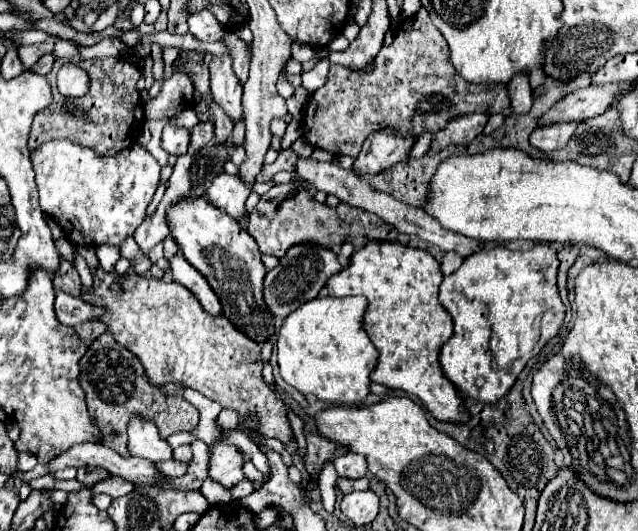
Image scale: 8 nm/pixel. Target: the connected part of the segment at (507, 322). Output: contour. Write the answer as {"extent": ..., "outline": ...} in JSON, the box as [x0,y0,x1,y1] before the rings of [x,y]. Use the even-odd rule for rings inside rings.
{"extent":[440,245,566,403],"outline":[[[548,245],[530,251],[494,247],[464,259],[458,271],[444,277],[440,303],[454,321],[452,337],[440,349],[444,375],[468,399],[496,403],[516,383],[526,363],[560,333],[566,305],[556,287],[560,261]]]}

